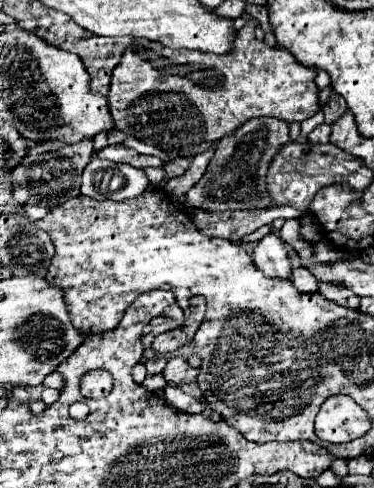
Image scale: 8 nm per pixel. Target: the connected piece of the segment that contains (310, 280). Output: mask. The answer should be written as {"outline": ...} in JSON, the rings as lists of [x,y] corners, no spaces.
{"outline":[[[290,255],[288,259],[290,259],[290,263],[292,263],[292,277],[290,277],[292,285],[298,287],[298,291],[302,291],[302,293],[314,293],[314,291],[318,291],[316,277],[314,277],[306,267],[294,265],[294,261],[298,261],[298,257],[296,257],[296,255]]]}

